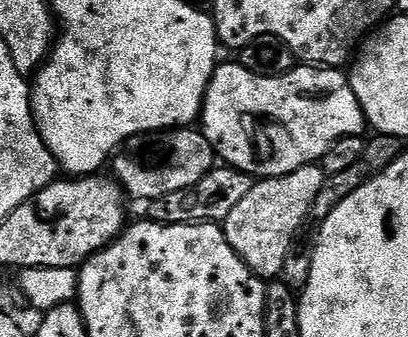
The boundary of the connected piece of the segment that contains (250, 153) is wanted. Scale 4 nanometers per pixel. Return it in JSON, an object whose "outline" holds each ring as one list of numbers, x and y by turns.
{"outline":[[223,61,217,67,212,76,212,80,206,89,206,99,202,102,202,113,200,115,200,129,202,135,212,144,215,155,225,165,234,167,235,170,242,170,246,174,254,175,255,179,275,178,276,176,288,176,288,172,296,172,296,168,304,168,321,163,322,157,328,152,330,145,341,138,353,138,361,135,362,129,367,129,368,123,364,112,360,108,360,100,356,100,356,92,352,92,350,79,341,69,323,68,317,64,298,64,295,70,290,70,287,74,282,74,279,78,270,78,248,72,243,66,238,65,237,61]]}

